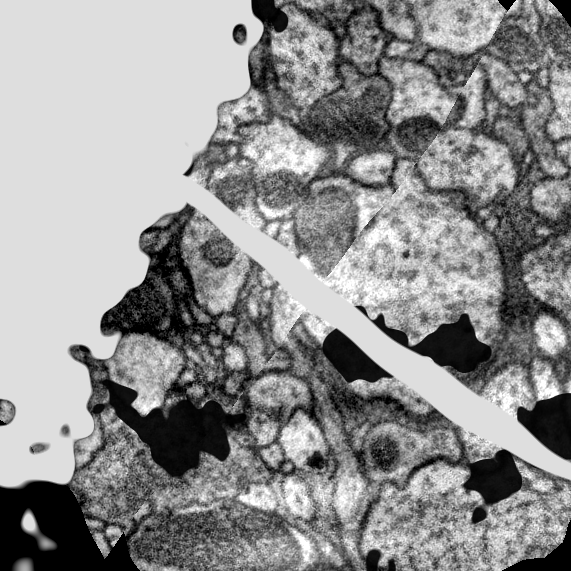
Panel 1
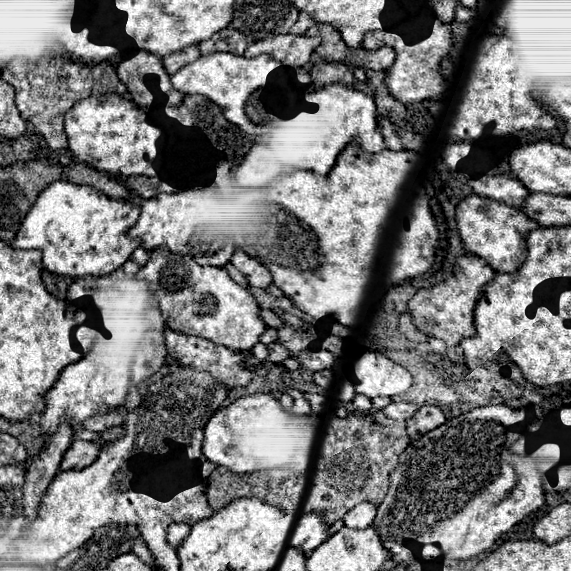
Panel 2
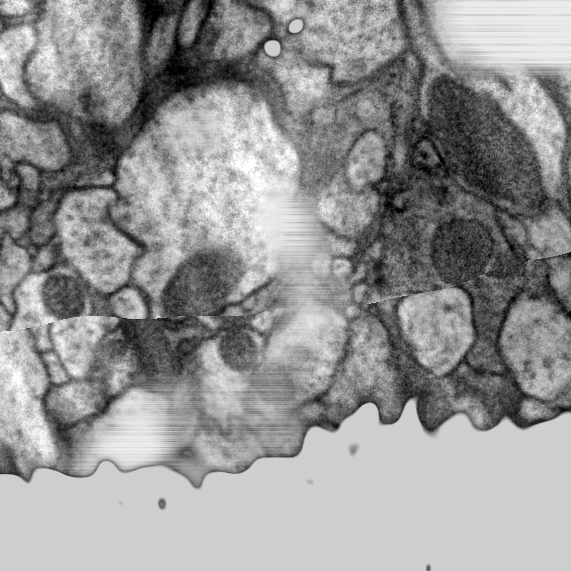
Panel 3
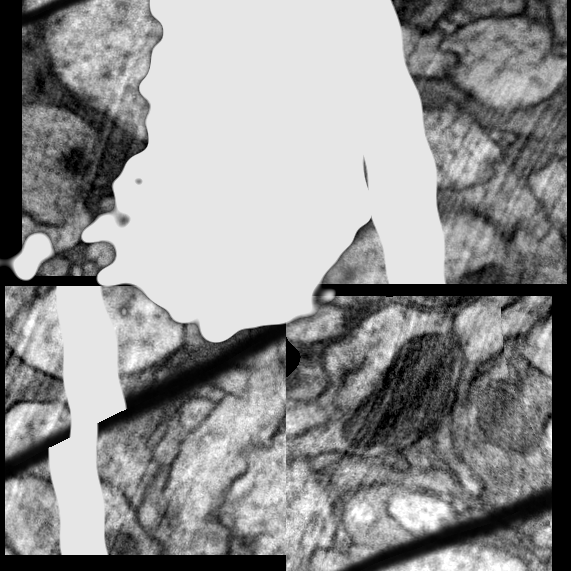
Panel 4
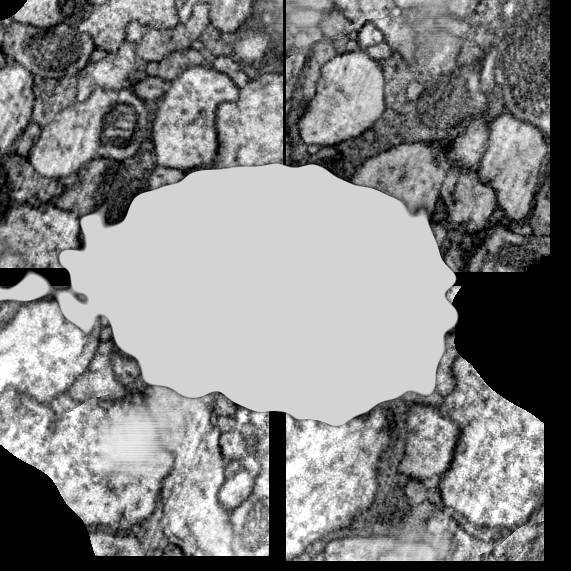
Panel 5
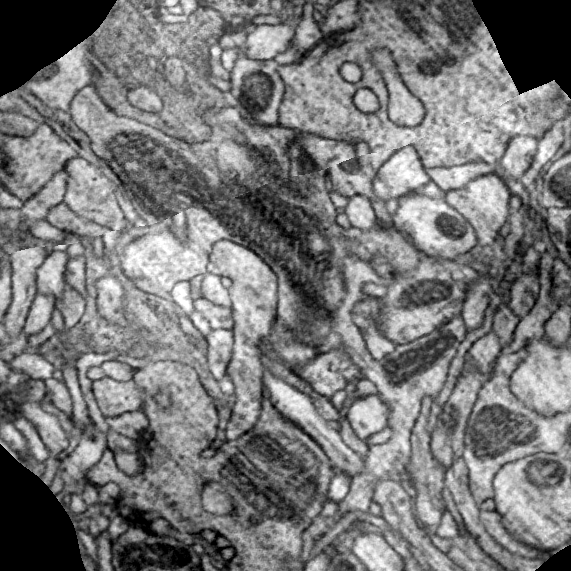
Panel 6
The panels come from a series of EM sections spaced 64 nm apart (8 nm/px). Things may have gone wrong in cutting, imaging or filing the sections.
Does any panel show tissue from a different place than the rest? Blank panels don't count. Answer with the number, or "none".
6

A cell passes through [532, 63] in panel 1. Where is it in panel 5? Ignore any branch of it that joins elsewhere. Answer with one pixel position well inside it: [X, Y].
[53, 53]

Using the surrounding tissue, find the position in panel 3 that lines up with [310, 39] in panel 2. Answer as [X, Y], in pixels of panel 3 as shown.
[4, 244]

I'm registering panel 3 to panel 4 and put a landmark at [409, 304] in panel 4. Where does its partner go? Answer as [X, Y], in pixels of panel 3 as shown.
[567, 143]

